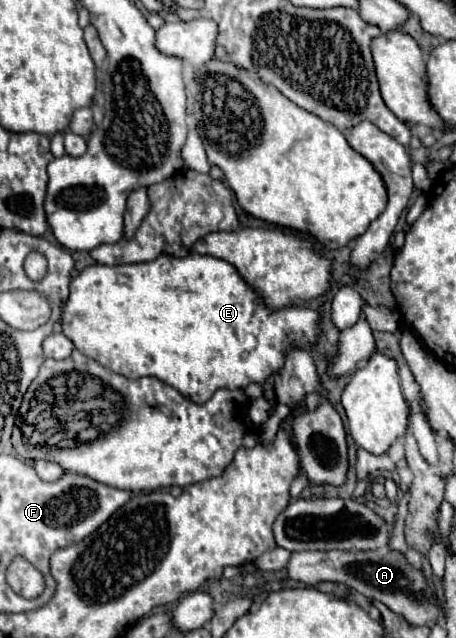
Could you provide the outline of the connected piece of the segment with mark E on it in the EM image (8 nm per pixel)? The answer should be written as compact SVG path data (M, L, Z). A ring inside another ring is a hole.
M162 255L150 263L132 263L132 265L90 265L86 267L80 275L76 275L72 281L70 281L70 295L68 295L68 301L62 303L62 327L64 327L64 335L68 339L74 341L76 349L80 353L84 353L86 357L92 357L96 359L100 365L112 369L114 373L120 373L124 377L130 377L130 379L138 379L138 377L144 377L144 375L152 375L152 377L158 377L160 381L172 385L174 389L178 389L182 395L190 397L194 403L206 403L216 389L220 387L226 387L226 389L236 389L236 387L246 387L250 383L264 383L266 377L270 377L274 371L278 371L284 363L284 351L290 347L290 345L296 345L296 347L306 347L308 343L314 343L316 341L316 333L318 333L318 313L312 311L312 309L304 309L304 307L288 307L288 309L280 309L280 311L268 311L264 309L262 305L256 303L256 295L254 291L246 285L244 287L244 281L242 277L238 275L238 271L222 261L222 259L216 259L216 257L210 257L210 255L188 255L188 257L170 257L170 255Z

